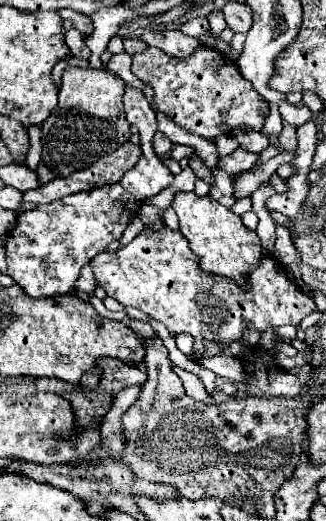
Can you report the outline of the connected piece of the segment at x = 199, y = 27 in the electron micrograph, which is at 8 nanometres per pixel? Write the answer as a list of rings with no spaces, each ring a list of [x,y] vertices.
[[[198,16],[198,18],[190,18],[186,20],[180,30],[186,34],[186,36],[192,36],[192,38],[198,38],[200,34],[204,34],[208,30],[208,20],[206,16]]]

